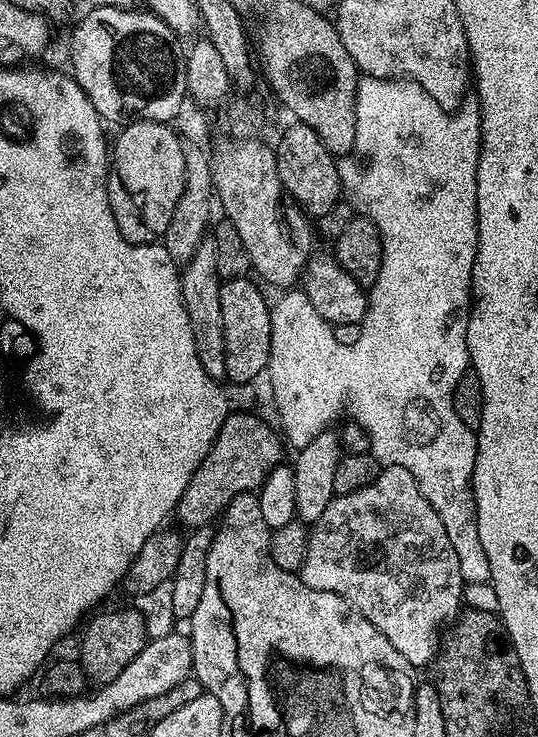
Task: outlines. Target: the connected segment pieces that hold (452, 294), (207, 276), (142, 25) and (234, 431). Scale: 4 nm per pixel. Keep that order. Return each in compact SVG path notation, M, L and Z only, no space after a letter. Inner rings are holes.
M364 76L356 85L356 133L354 134L354 146L347 156L341 156L338 160L340 169L340 187L346 193L347 199L363 215L374 222L380 231L382 242L382 266L376 281L370 286L368 292L368 312L362 321L361 337L358 342L348 346L348 352L336 352L336 356L320 356L320 360L312 360L312 364L304 364L304 352L308 352L308 308L304 304L296 304L296 308L288 308L284 312L284 297L277 295L271 301L270 306L280 312L280 328L276 328L276 352L270 350L270 362L266 373L266 380L272 383L272 400L276 403L276 412L280 415L279 431L283 439L293 449L299 450L310 446L318 434L322 434L331 424L332 419L339 414L343 408L348 412L353 421L361 424L372 442L374 455L379 460L400 460L403 464L412 464L416 468L414 478L422 490L422 494L434 506L434 510L442 520L448 520L446 528L452 528L450 540L456 540L454 554L458 554L458 570L462 570L462 578L469 584L489 583L490 562L486 559L486 550L482 550L482 541L478 539L478 526L476 525L476 499L474 494L468 496L468 484L472 481L476 455L472 447L476 445L476 432L462 422L462 418L452 416L454 402L448 404L448 392L454 394L452 380L456 376L462 378L469 371L470 361L468 359L468 347L466 346L466 330L468 329L468 313L472 311L472 271L476 261L478 250L478 226L476 225L476 203L478 202L478 186L476 175L478 174L478 162L480 161L480 102L476 98L465 99L459 108L451 112L447 108L438 106L438 102L422 90L413 80L379 80L373 76ZM284 316L300 316L300 320L284 320ZM416 424L432 424L432 428L416 428Z
M204 241L183 267L180 289L183 305L190 318L191 334L194 336L195 350L203 369L212 377L221 379L225 372L225 330L222 327L221 290L222 281L215 265L213 243Z
M118 8L118 46L112 50L112 68L110 78L124 102L124 114L140 114L138 110L144 108L150 102L166 102L170 94L176 92L176 74L182 74L182 80L186 78L186 48L181 37L162 22L155 14L147 10L136 12L132 8Z
M252 410L231 412L222 422L216 435L216 441L211 444L206 458L202 458L198 470L194 470L182 498L176 503L175 519L180 519L187 527L186 529L193 530L204 525L211 525L236 495L240 492L256 492L270 474L270 470L274 470L285 459L286 444L281 433L273 425L272 429L266 421L256 420L255 414L256 412Z

